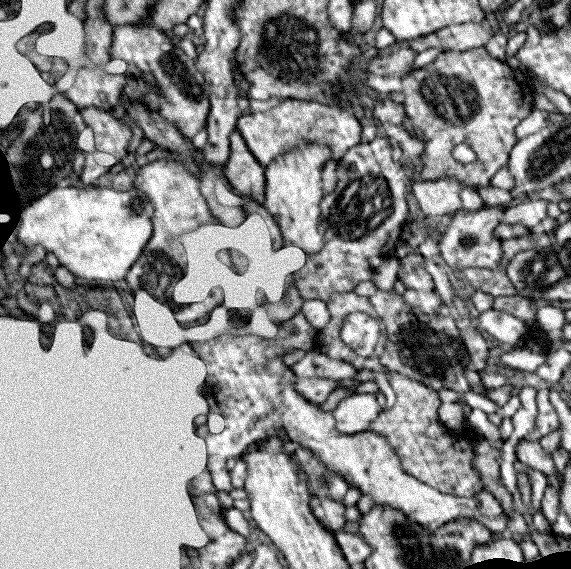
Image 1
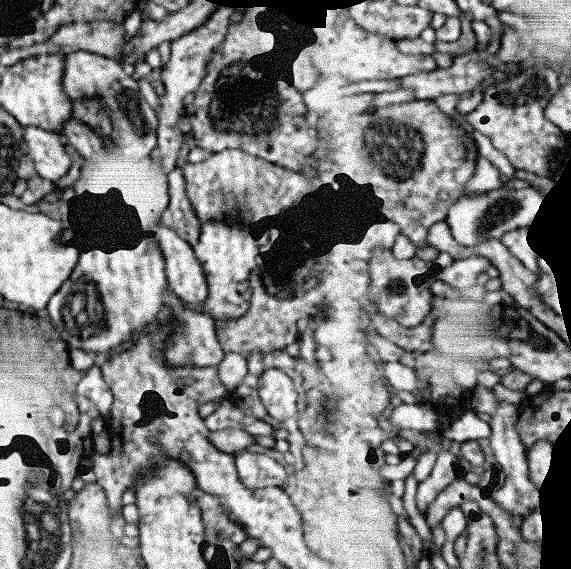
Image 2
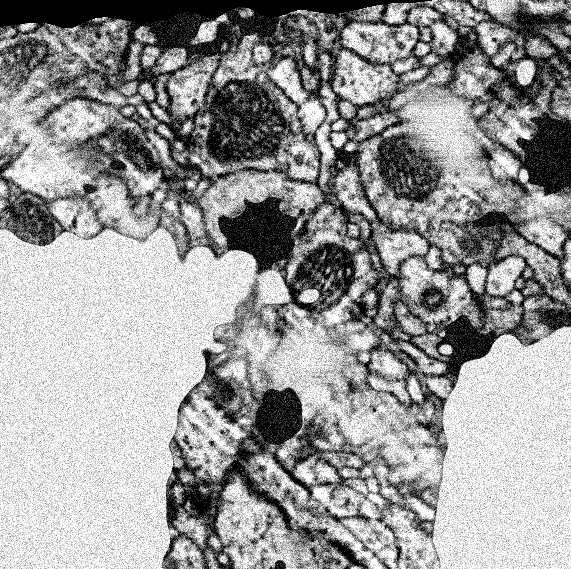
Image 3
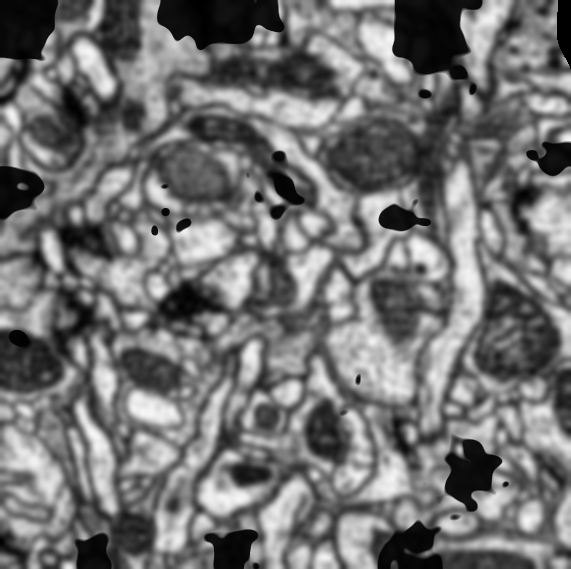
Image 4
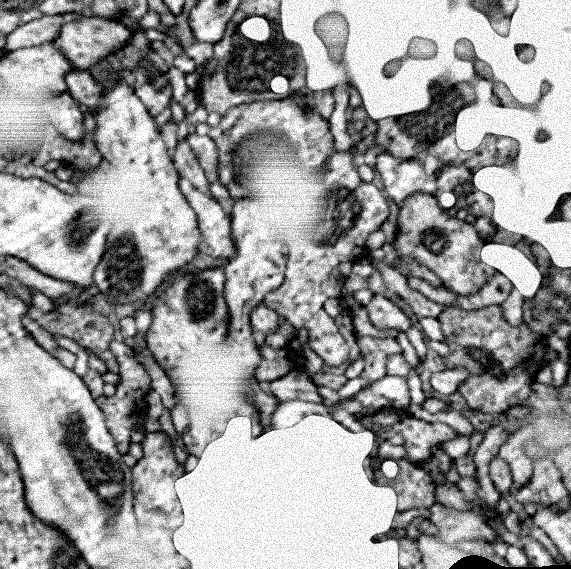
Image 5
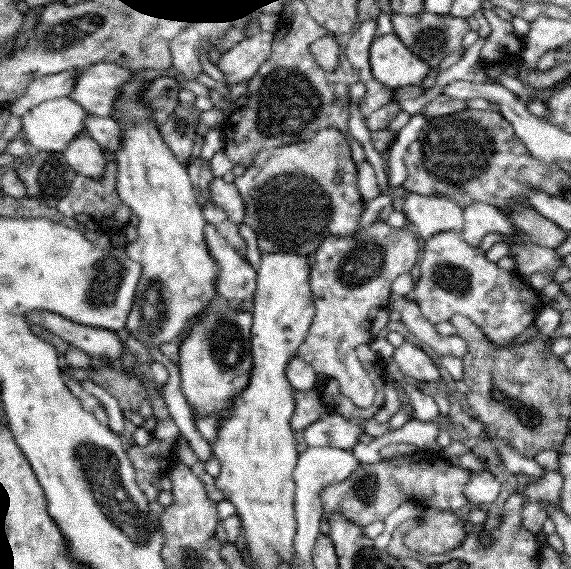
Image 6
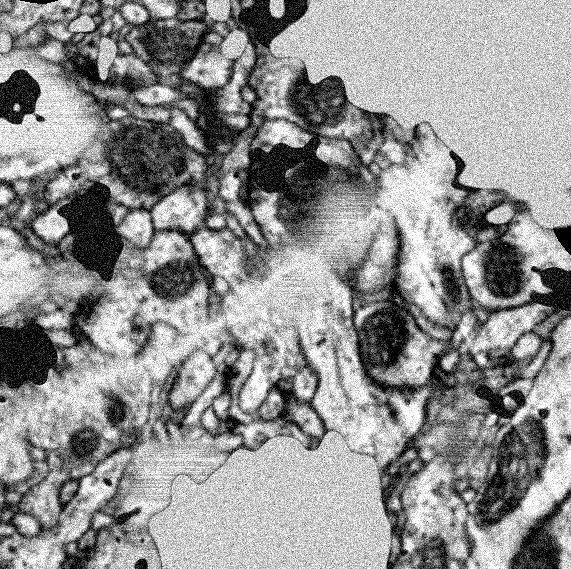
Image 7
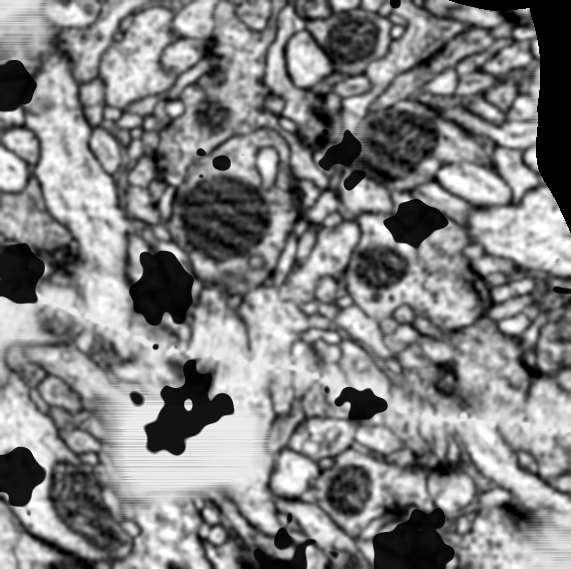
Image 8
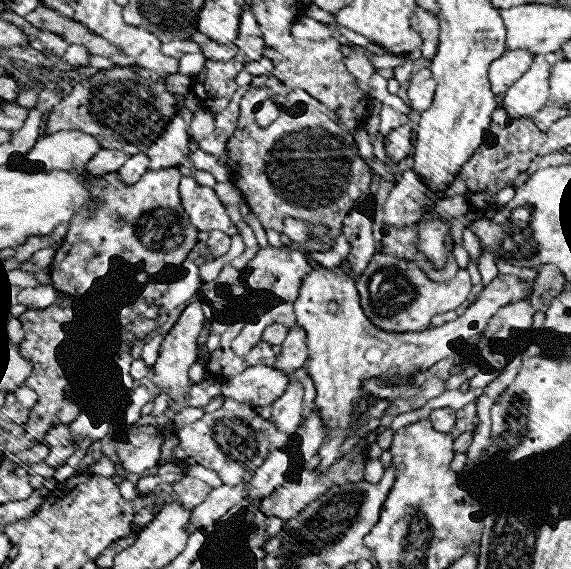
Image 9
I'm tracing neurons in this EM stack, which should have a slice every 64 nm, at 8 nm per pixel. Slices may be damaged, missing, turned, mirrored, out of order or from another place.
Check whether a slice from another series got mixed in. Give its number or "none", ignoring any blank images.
4

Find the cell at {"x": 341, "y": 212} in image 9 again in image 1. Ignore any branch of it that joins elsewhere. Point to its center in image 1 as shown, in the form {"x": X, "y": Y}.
{"x": 269, "y": 133}

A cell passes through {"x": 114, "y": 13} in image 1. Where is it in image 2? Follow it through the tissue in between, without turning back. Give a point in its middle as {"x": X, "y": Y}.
{"x": 107, "y": 38}

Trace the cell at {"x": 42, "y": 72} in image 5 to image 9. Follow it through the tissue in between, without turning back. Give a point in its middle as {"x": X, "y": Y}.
{"x": 570, "y": 81}

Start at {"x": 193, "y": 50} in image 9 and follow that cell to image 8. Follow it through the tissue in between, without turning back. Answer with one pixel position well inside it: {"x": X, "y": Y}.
{"x": 359, "y": 84}

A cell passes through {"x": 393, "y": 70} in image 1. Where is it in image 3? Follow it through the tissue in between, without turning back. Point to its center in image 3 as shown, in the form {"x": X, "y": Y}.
{"x": 365, "y": 129}

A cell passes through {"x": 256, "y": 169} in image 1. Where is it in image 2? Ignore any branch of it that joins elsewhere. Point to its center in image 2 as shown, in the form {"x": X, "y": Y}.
{"x": 181, "y": 217}

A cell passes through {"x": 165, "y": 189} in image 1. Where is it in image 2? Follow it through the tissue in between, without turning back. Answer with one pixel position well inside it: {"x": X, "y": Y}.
{"x": 116, "y": 290}

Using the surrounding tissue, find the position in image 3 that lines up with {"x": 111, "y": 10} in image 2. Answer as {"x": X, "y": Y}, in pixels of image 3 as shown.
{"x": 98, "y": 56}

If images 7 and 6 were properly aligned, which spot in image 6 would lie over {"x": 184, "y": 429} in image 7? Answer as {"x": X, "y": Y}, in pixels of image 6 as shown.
{"x": 430, "y": 413}

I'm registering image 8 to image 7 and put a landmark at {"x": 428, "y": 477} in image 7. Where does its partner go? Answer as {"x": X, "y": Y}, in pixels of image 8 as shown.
{"x": 171, "y": 504}

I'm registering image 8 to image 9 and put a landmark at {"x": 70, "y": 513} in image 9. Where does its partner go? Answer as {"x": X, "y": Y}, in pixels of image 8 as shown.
{"x": 521, "y": 545}

